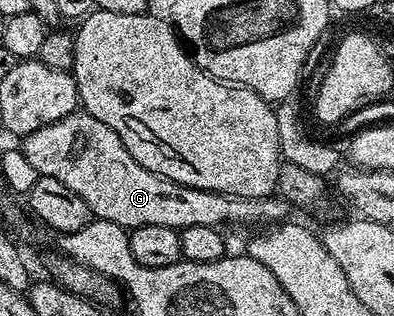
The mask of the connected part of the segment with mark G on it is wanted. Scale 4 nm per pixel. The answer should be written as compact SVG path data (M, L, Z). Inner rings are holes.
M76 112L37 128L37 132L22 139L21 149L26 160L40 176L61 180L65 188L77 192L81 200L91 209L92 215L100 222L112 222L128 231L145 224L161 224L176 231L193 224L205 224L223 228L226 222L251 224L271 222L279 224L292 212L293 206L280 196L269 198L230 198L228 194L214 194L177 184L160 174L149 172L121 144L121 136L101 124L92 114Z

